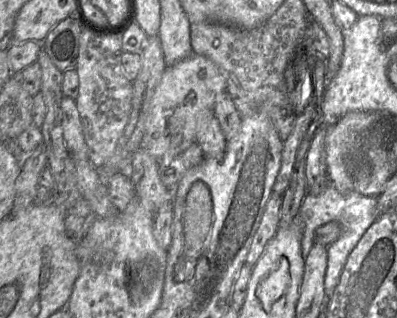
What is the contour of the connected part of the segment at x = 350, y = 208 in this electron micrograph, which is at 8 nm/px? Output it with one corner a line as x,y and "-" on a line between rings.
330,183
317,195
309,193
305,195
297,215
297,221
300,222
303,229
301,249
304,258
308,256
315,244
315,232
320,226
331,221
337,221
341,226
339,238
327,246
328,263
324,283
328,299
330,299
339,283
341,273
351,251
378,218
377,199
373,196
364,196
356,191
340,192

